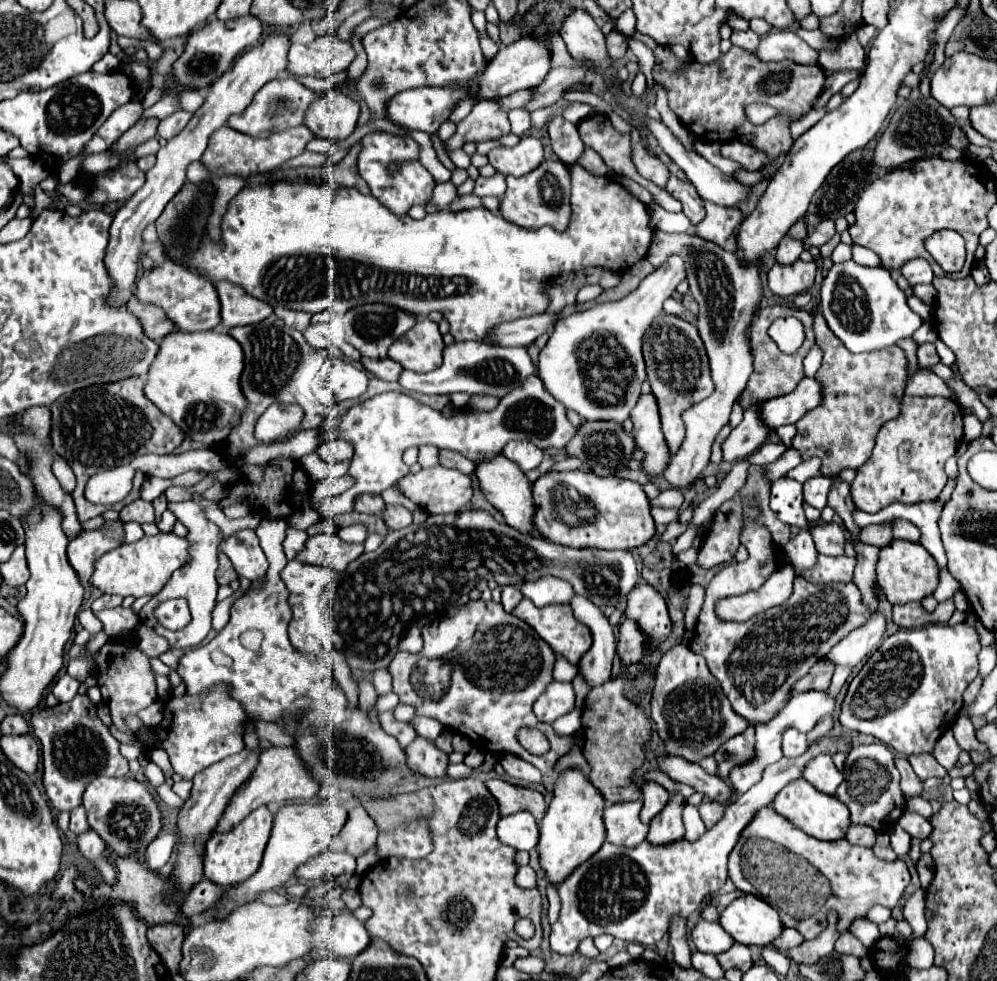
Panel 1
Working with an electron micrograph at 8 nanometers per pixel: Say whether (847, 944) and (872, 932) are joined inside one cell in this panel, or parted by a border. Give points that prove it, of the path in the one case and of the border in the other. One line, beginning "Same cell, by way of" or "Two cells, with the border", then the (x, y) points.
Two cells, with the border (848, 931), (851, 932), (854, 936), (856, 936), (863, 943), (863, 946), (866, 946), (868, 949)

